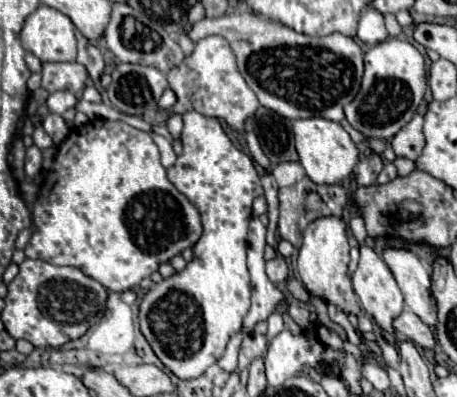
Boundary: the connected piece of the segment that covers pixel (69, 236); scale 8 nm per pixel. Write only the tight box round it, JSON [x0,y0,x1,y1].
[25,119,203,293]

